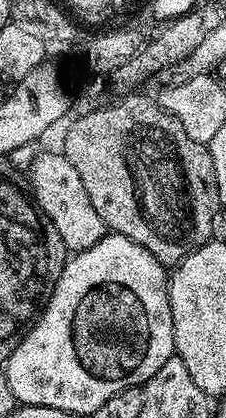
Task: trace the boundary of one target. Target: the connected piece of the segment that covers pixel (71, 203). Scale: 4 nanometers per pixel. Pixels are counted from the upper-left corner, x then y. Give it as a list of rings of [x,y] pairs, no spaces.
[[[38,152],[27,176],[31,181],[34,204],[58,231],[68,252],[87,250],[105,237],[107,232],[105,224],[92,206],[87,191],[84,190],[79,171],[75,170],[75,165],[62,152]]]

